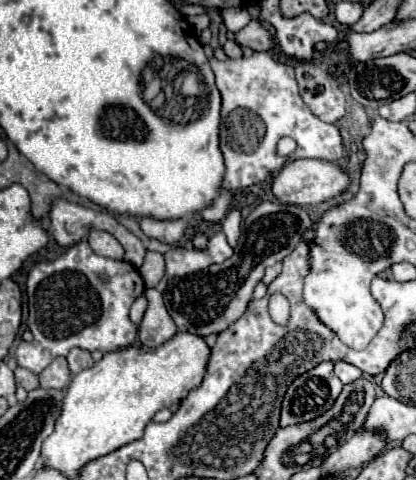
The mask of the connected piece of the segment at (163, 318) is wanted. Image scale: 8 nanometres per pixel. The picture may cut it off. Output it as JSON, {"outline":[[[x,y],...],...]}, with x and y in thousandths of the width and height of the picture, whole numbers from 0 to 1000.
{"outline":[[[373,600],[349,604],[349,613],[358,625],[358,642],[334,679],[334,708],[344,713],[344,721],[373,725],[416,704],[425,696],[425,679],[411,667],[401,642],[392,638],[392,613]]]}

